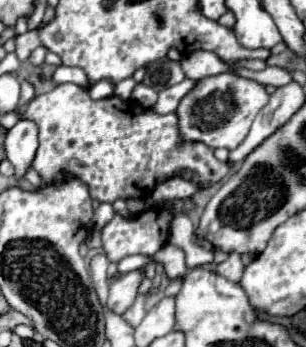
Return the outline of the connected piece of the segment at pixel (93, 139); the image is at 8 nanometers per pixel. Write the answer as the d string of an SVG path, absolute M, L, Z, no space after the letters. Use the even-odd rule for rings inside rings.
M59 84L49 94L35 96L19 116L33 120L39 128L39 148L33 168L43 180L61 178L59 172L73 172L89 186L91 198L115 202L117 198L143 198L159 182L177 176L183 168L197 172L195 182L211 186L223 180L231 166L219 162L213 150L201 142L183 144L177 130L177 116L155 114L137 102L123 102L119 96L93 100L77 84Z

